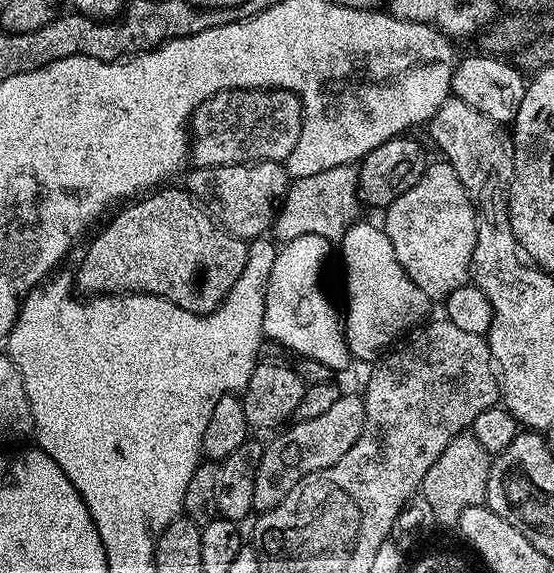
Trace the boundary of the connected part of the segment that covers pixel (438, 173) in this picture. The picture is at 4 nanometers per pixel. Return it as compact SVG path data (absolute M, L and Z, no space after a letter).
M444 161L430 162L425 171L389 207L384 208L383 229L399 257L399 265L427 293L430 301L444 301L471 279L473 250L477 240L475 207L459 181L459 173Z

